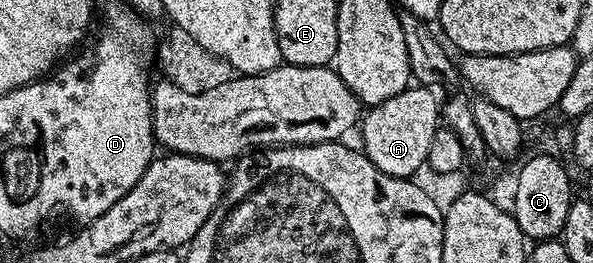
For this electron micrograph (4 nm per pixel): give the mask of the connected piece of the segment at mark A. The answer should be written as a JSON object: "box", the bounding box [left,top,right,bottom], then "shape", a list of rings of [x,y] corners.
{"box":[360,86,436,177],"shape":[[[408,86],[402,91],[401,96],[393,96],[384,104],[375,104],[369,109],[370,112],[361,117],[360,129],[362,128],[361,151],[373,164],[384,174],[389,176],[413,177],[414,171],[420,169],[426,162],[426,151],[432,146],[432,134],[436,130],[436,104],[434,108],[435,93],[426,86]]]}

